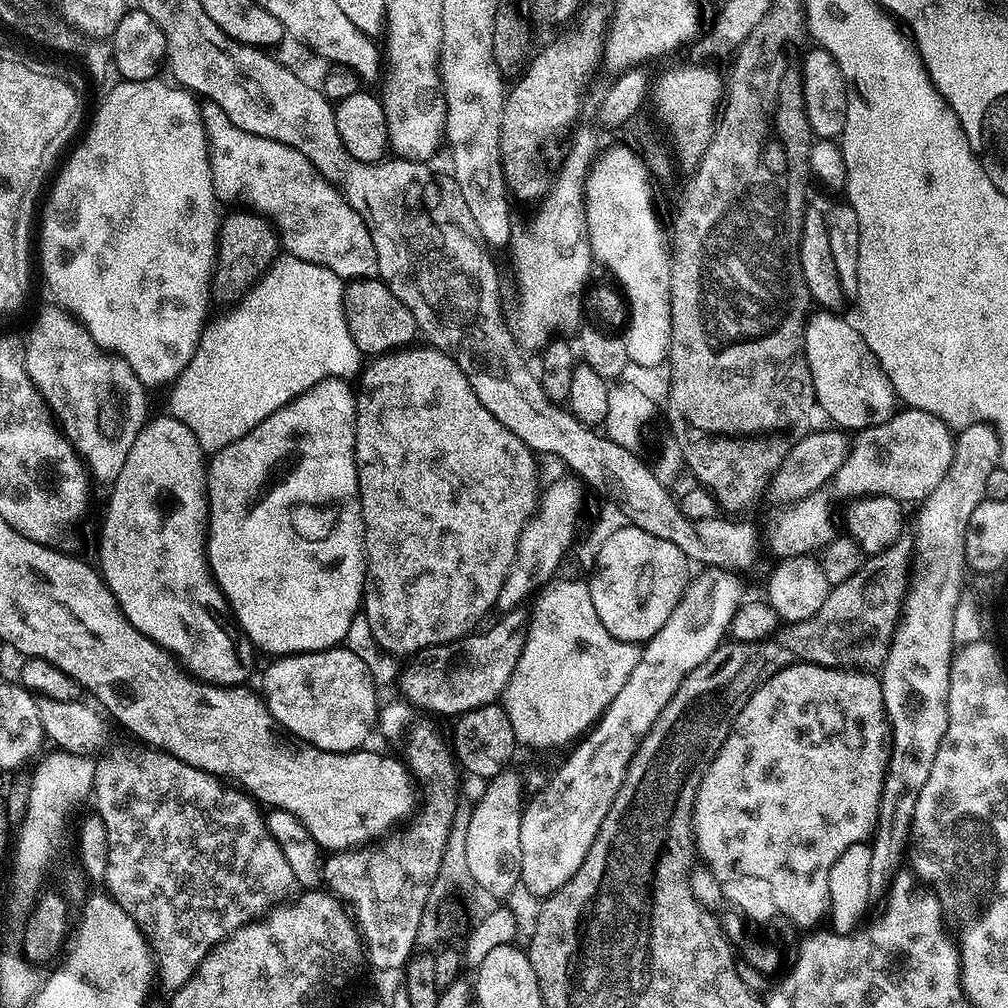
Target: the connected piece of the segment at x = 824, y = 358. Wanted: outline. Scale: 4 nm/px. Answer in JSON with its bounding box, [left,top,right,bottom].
[804,310,898,430]

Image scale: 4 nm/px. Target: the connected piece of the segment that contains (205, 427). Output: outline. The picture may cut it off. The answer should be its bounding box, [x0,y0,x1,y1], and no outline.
[167,253,362,454]

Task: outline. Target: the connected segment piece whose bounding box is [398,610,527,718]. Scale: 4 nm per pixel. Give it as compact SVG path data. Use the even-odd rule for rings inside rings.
M508 610L501 616L504 617L494 621L492 628L485 632L477 631L450 644L431 644L415 653L399 669L398 685L405 696L403 699L413 709L421 708L424 712L437 712L440 716L451 718L459 718L475 708L497 703L503 697L504 687L508 685L510 674L520 657L527 627L523 611Z

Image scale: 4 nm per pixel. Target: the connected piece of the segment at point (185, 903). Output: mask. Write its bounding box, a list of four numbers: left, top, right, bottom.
[92,742,294,993]

